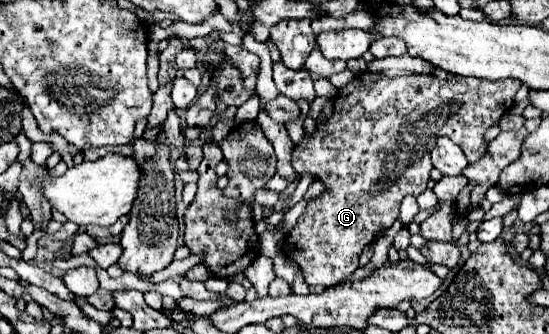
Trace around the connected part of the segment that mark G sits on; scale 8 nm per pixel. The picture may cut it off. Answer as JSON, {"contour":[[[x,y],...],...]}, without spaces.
{"contour":[[[363,72],[343,86],[333,98],[333,114],[325,122],[319,122],[311,134],[305,132],[293,152],[293,168],[297,172],[309,172],[325,184],[323,194],[305,206],[295,228],[285,238],[285,248],[289,250],[283,252],[299,264],[305,282],[309,286],[319,284],[329,288],[357,270],[363,248],[397,220],[401,200],[407,194],[419,196],[427,188],[433,168],[429,154],[439,136],[451,138],[463,148],[469,162],[477,162],[487,148],[483,140],[485,130],[509,112],[519,86],[517,80],[489,82],[463,76],[455,76],[453,80],[440,80],[435,76],[389,78],[375,72]]]}

